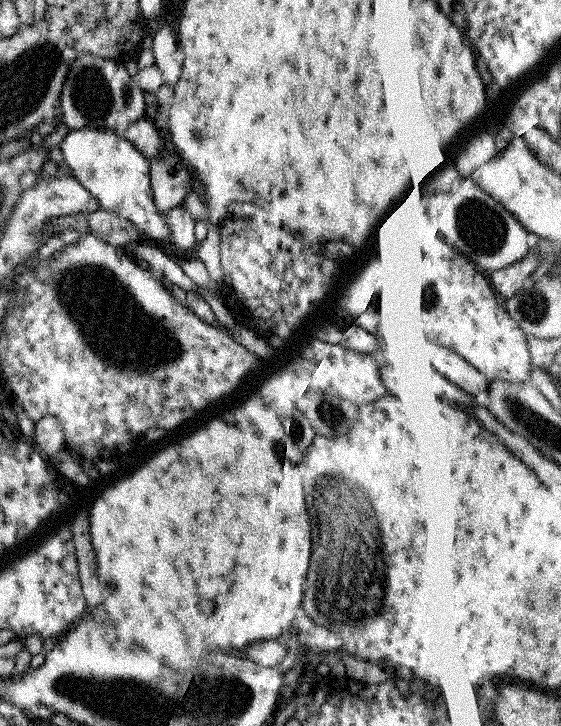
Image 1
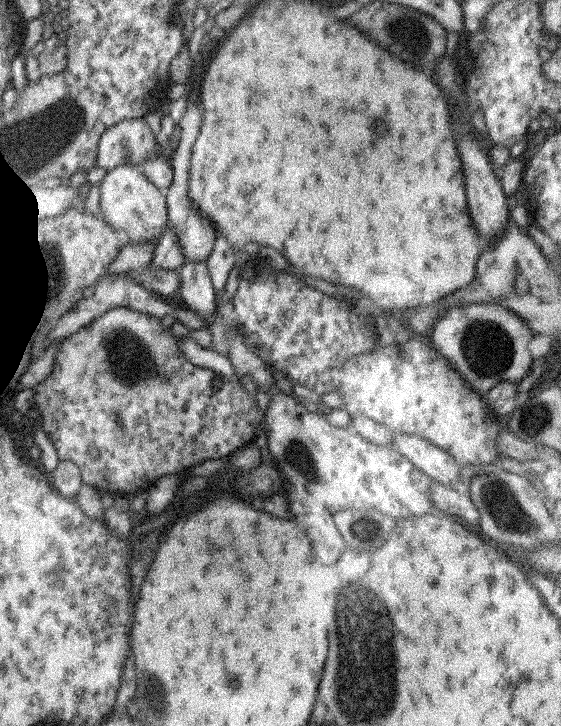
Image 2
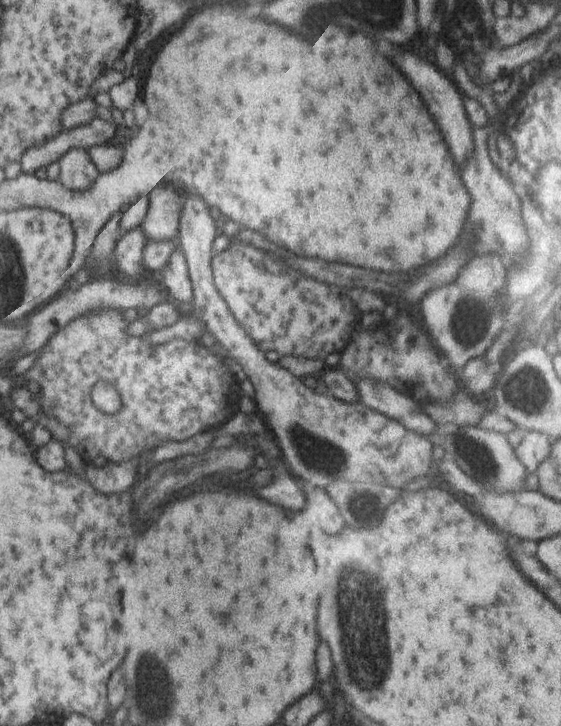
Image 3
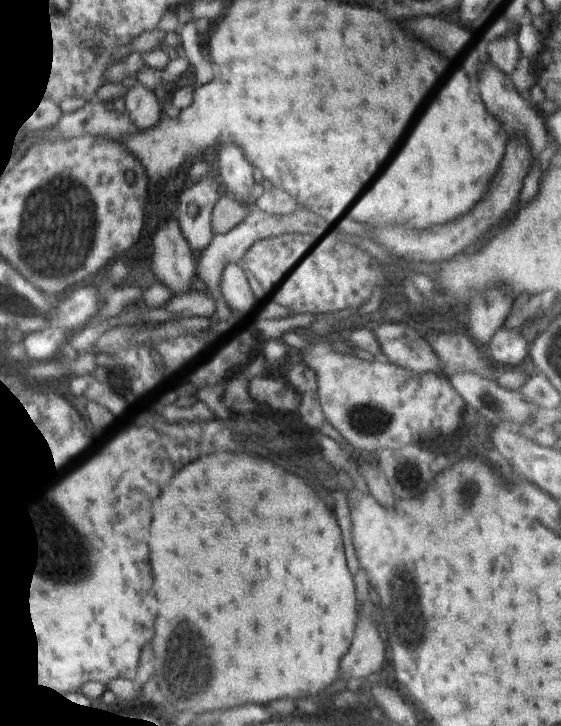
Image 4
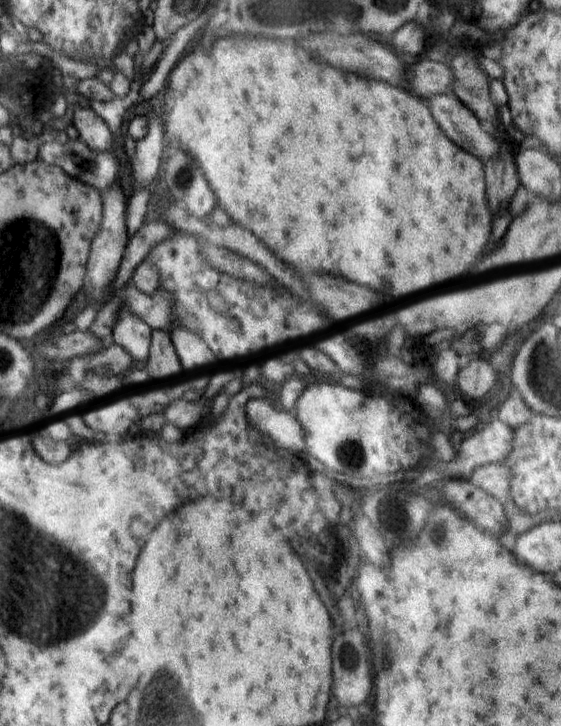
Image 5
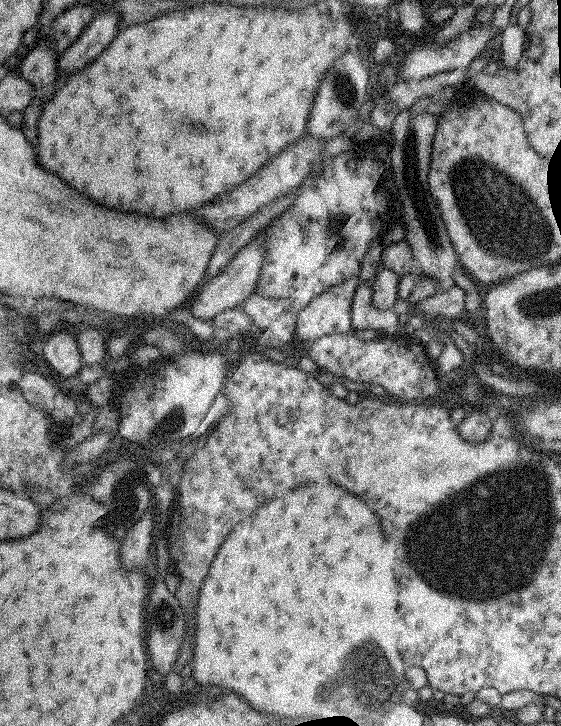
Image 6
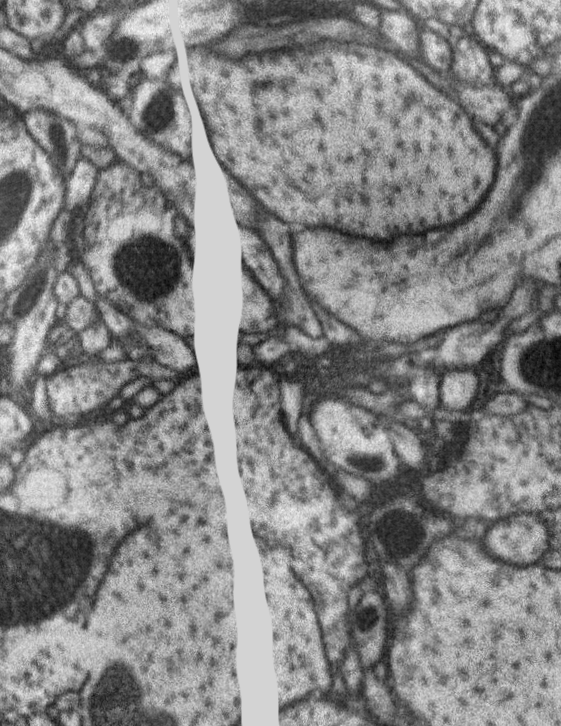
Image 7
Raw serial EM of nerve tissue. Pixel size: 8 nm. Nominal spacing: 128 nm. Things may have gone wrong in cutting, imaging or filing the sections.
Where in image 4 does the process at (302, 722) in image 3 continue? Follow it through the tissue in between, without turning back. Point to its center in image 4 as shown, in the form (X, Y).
(368, 653)

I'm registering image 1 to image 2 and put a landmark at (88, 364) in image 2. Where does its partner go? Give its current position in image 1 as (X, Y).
(71, 314)

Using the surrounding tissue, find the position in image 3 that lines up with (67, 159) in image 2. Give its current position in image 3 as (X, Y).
(15, 156)

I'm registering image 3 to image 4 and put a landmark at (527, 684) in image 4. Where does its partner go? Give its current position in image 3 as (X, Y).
(491, 725)

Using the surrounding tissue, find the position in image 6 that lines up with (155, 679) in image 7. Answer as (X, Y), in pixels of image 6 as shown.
(335, 657)

